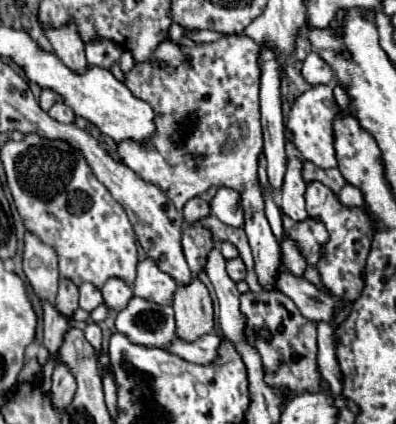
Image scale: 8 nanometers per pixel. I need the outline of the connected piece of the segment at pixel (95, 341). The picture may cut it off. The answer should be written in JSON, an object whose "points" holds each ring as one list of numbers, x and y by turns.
{"points":[[88,323,86,329,84,329,84,335,92,343,92,347,96,349,96,357,98,359,99,351,102,348,102,331,100,327,96,323]]}

